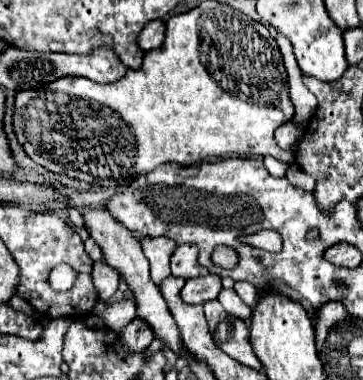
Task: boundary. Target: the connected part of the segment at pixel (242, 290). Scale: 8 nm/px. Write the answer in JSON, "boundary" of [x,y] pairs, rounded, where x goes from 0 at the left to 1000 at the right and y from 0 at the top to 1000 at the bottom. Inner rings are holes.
{"boundary":[[[647,742],[642,758],[647,758],[647,768],[658,774],[658,784],[664,784],[680,805],[697,811],[697,800],[708,795],[708,763],[702,763],[702,753],[686,747],[686,742]]]}

